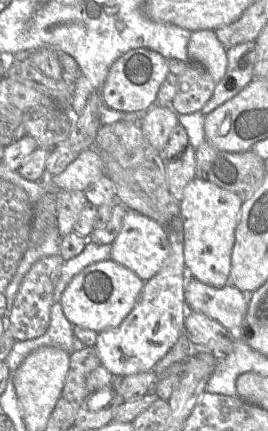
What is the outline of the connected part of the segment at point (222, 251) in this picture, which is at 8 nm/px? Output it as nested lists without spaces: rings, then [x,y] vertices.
[[[195,177],[184,189],[180,215],[184,229],[184,262],[187,277],[214,288],[229,284],[235,229],[243,201],[233,192]]]

